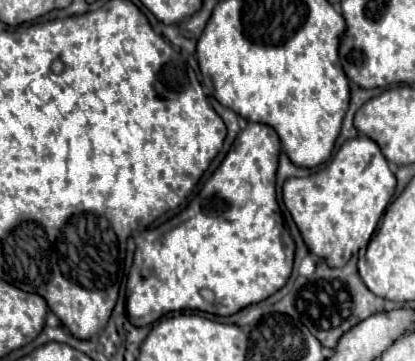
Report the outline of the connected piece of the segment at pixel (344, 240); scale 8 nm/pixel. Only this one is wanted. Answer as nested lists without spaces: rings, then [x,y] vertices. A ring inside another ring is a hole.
[[[359,136],[347,140],[333,160],[319,172],[305,178],[285,180],[283,202],[309,250],[329,266],[345,266],[361,246],[367,246],[395,186],[397,178],[381,148],[369,136]]]

